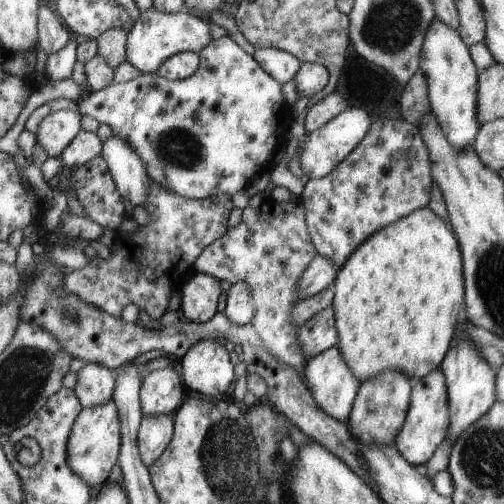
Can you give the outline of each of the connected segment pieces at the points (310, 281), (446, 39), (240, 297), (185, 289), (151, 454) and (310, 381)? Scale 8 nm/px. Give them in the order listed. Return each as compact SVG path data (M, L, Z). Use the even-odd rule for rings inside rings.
M316 255L299 280L295 302L310 298L324 290L336 278L338 271L330 258Z
M440 19L432 21L423 44L420 70L424 72L424 76L428 80L431 110L439 120L441 127L447 134L447 138L451 141L452 146L459 147L460 150L467 149L478 136L481 125L478 115L479 67L476 66L474 59L471 57L470 47L463 41L458 29L448 26L447 23L442 22Z
M246 282L233 284L227 294L224 313L230 322L244 325L251 322L255 316L256 304L252 295L252 288Z
M193 272L180 287L182 319L195 323L210 321L216 314L220 282L212 275Z
M175 412L143 416L137 434L140 458L146 468L154 465L168 448L175 428Z
M337 345L326 349L318 356L308 359L307 368L304 370L303 381L305 382L306 388L310 390L310 394L313 394L316 404L328 416L332 416L332 418L340 422L347 423L362 383L359 378L356 378L351 366L348 366L344 355L340 352L340 348Z

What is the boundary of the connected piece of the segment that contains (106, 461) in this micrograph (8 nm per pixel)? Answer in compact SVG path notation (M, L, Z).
M113 400L106 404L83 408L76 417L67 444L68 466L79 474L88 486L100 485L107 481L114 464L119 462L123 431L118 403Z

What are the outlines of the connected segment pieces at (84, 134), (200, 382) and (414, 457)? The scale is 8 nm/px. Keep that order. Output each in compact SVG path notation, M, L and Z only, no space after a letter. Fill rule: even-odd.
M81 130L76 134L76 138L64 148L60 154L60 160L68 171L80 168L82 164L94 160L96 156L102 154L102 140L96 133Z
M217 339L197 342L178 362L187 391L196 390L206 397L220 397L234 382L234 364L228 358L228 350L218 344Z
M438 368L426 377L415 378L411 392L411 406L408 409L406 424L399 434L395 447L414 466L425 464L442 441L451 426L450 394L447 390L446 375Z

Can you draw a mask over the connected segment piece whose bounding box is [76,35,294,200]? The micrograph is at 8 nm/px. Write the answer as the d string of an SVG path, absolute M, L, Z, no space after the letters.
M225 35L221 38L211 40L199 52L199 69L191 77L184 78L184 80L168 80L167 78L162 78L157 73L141 73L140 76L130 81L117 84L112 83L106 88L91 92L90 96L84 95L82 100L78 100L76 104L82 115L88 114L92 118L96 118L100 125L108 125L112 130L112 134L118 134L118 136L122 136L128 142L136 150L136 154L139 154L140 158L143 158L144 166L147 166L148 174L154 182L165 184L180 196L202 200L203 198L215 197L217 194L234 194L234 192L246 188L248 180L254 178L268 164L268 160L272 158L274 150L280 144L282 134L290 128L290 124L294 121L292 105L286 102L284 96L282 96L282 85L280 82L276 82L276 79L272 78L272 75L268 74L268 71L265 71L253 56L248 56L236 44L233 38Z

